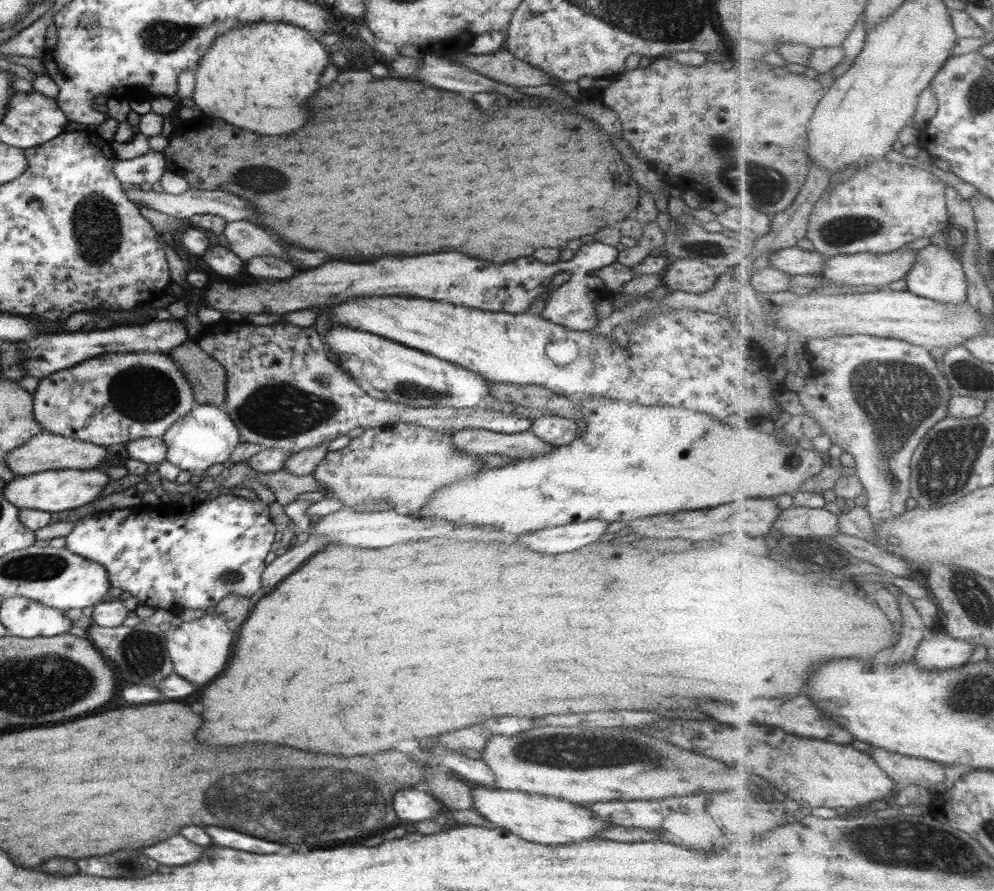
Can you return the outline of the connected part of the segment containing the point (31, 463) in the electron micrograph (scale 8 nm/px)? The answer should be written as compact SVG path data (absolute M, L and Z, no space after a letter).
M42 432L30 438L20 448L14 448L12 452L4 454L2 458L5 461L7 472L10 474L30 476L36 472L48 472L48 470L94 469L106 460L106 456L108 456L106 447L59 434Z

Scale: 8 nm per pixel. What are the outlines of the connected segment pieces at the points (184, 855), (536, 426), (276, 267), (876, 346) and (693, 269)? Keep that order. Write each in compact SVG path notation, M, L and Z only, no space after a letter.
M178 834L178 836L172 836L170 840L164 840L162 844L144 848L144 854L160 862L162 866L182 866L182 864L192 864L194 860L200 860L204 850L202 846Z
M545 415L535 418L530 426L532 434L552 446L564 446L576 439L581 433L576 421L558 415Z
M254 256L245 263L247 274L259 280L286 280L298 269L288 260L274 256Z
M834 335L830 338L809 338L805 345L809 357L821 373L816 374L816 378L805 376L806 385L797 393L805 415L816 418L826 428L826 433L833 437L835 444L856 457L857 475L870 496L867 508L875 523L880 525L894 521L908 511L908 500L913 497L914 455L929 432L949 416L950 404L956 394L945 369L940 366L942 361L936 360L928 347L882 336Z
M695 258L676 259L662 272L662 282L670 291L700 294L714 286L720 273L721 269Z

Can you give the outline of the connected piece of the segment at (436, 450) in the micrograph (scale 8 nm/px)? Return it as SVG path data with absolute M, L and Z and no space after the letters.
M398 421L389 426L367 428L360 436L350 440L348 446L343 449L328 451L324 460L314 468L312 475L320 483L320 491L324 496L341 500L344 507L351 509L362 503L390 503L394 511L416 512L428 503L428 499L438 487L484 471L486 468L482 466L480 457L482 456L470 456L454 448L452 433L444 434L440 430Z

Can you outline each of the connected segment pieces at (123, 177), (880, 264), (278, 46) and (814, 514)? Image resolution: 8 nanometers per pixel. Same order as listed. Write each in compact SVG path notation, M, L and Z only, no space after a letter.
M156 150L130 160L117 159L113 165L114 175L123 185L139 185L149 182L153 185L161 180L167 171L164 154Z
M909 248L884 254L861 252L857 255L828 256L824 275L828 279L832 279L834 284L840 286L865 286L871 284L880 288L888 288L888 284L892 284L894 280L906 279L906 276L914 270L918 256L920 256L920 249L916 251Z
M282 20L254 22L230 30L211 45L194 72L195 90L191 98L203 116L216 117L258 134L290 134L306 124L308 98L319 90L318 80L331 63L330 46L323 46L317 35Z
M794 504L782 513L775 530L787 536L838 537L842 535L841 516L830 510L800 507Z

